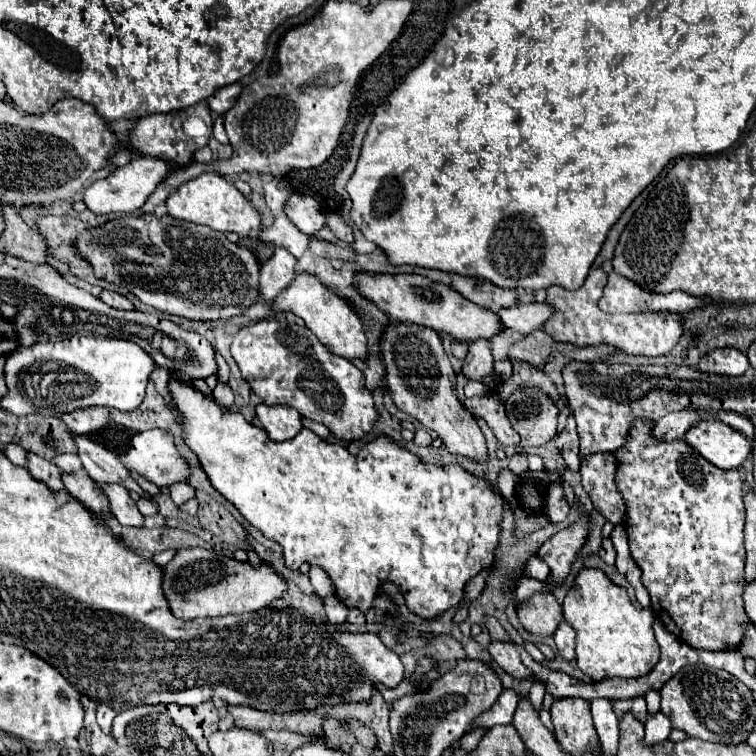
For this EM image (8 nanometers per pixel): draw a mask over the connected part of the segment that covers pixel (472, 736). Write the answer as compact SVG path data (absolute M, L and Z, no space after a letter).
M477 727L477 729L469 731L469 733L461 739L461 745L465 745L465 749L467 749L467 751L475 749L475 745L477 745L477 743L479 743L479 739L485 735L485 731L487 731L487 729L481 729L481 727Z

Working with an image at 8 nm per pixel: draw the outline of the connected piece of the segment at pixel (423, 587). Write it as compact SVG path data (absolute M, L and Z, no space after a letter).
M175 377L169 379L169 393L173 399L175 409L181 413L181 423L183 423L183 441L185 445L197 455L203 471L209 477L209 483L227 499L231 501L239 513L255 527L259 529L265 537L277 541L283 547L283 555L285 555L285 565L289 569L299 569L299 565L303 561L307 561L309 565L319 565L327 571L327 575L331 577L333 585L337 587L335 595L347 605L347 607L357 607L363 613L367 613L369 607L375 607L379 615L383 615L387 609L393 609L391 603L387 603L383 597L377 597L377 589L383 581L393 581L401 593L407 599L407 607L417 613L423 619L433 619L441 613L445 613L451 607L457 607L463 599L463 587L465 583L477 575L481 569L489 567L495 559L495 547L497 547L497 537L499 537L499 523L501 523L501 499L491 491L491 487L485 481L479 481L475 477L471 477L463 467L459 465L427 465L423 461L419 461L419 457L415 457L413 453L409 453L407 449L401 449L399 445L395 445L391 439L387 437L377 437L373 439L375 443L371 443L371 449L361 449L359 455L351 455L343 445L339 443L329 443L319 439L313 431L309 429L301 429L299 435L295 435L293 439L285 441L285 443L275 443L269 441L267 433L261 427L251 425L249 421L245 421L243 415L233 415L229 409L225 409L223 405L219 405L213 397L203 395L201 391L197 391L193 385L183 383Z

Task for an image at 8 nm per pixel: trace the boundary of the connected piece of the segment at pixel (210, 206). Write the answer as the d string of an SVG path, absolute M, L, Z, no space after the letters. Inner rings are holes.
M203 173L187 183L181 183L165 201L167 213L179 221L191 221L207 225L215 231L233 231L241 237L247 237L261 227L261 217L257 209L249 203L247 197L243 197L235 185L227 179L223 179L217 173Z

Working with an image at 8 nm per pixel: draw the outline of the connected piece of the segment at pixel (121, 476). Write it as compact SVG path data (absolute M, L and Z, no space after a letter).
M71 433L71 439L75 441L75 445L79 449L79 459L83 461L83 467L91 475L93 481L97 481L97 483L119 483L125 489L139 493L141 497L145 495L141 491L141 487L135 483L135 479L127 473L127 469L123 467L123 463L119 461L117 455L113 455L105 447L93 443L85 435Z

